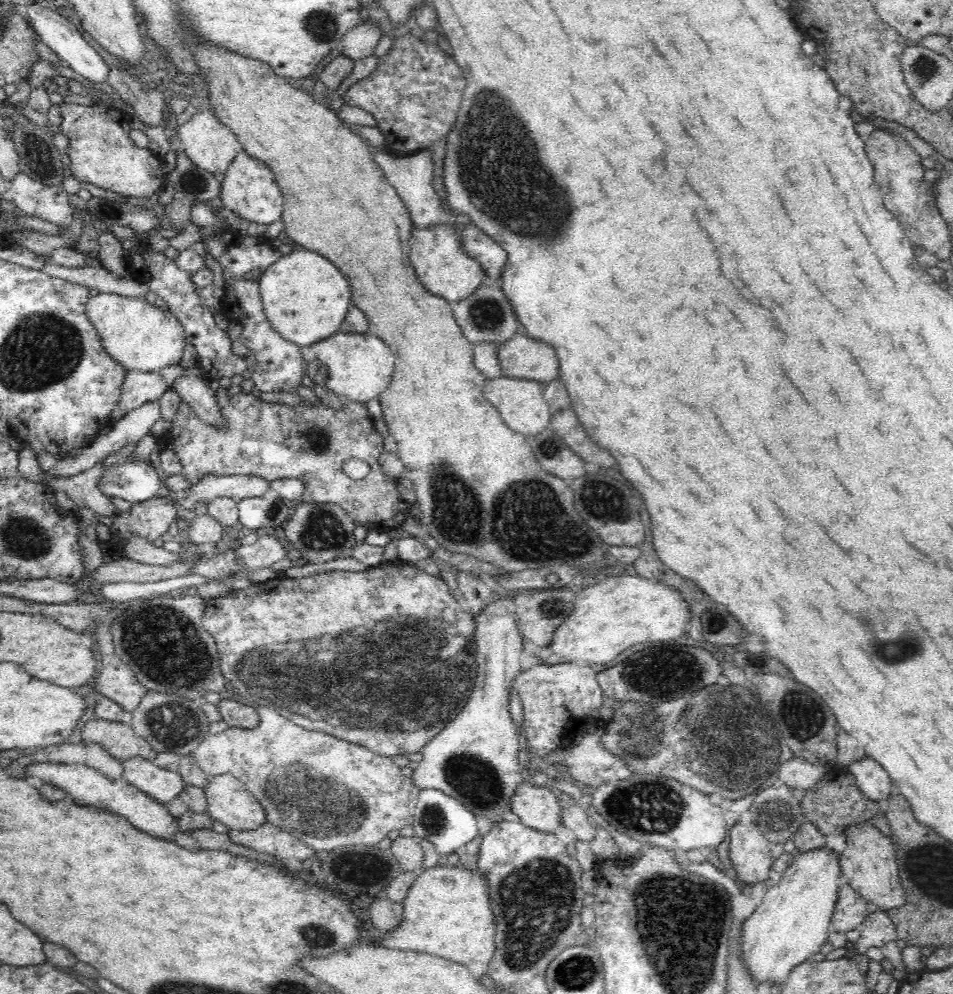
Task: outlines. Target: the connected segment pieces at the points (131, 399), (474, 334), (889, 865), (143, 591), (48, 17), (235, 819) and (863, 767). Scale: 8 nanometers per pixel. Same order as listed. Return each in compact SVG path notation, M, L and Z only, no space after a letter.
M132 370L124 382L122 399L115 412L112 413L112 420L122 419L126 414L140 409L140 406L148 402L160 402L169 389L160 373Z
M483 286L470 296L452 302L453 313L470 343L496 342L503 344L517 334L519 318L506 298L502 287Z
M875 821L850 823L845 828L845 850L839 858L840 872L848 877L851 888L868 902L876 904L878 910L892 910L905 902L901 886L897 853L889 836L885 836Z
M190 574L184 578L171 578L160 582L106 582L101 585L100 590L108 602L127 605L154 596L178 594L184 586L198 586L207 580L205 576Z
M38 4L29 5L23 10L26 11L27 17L30 18L31 25L34 26L40 39L57 54L64 64L69 65L72 70L92 83L107 82L110 72L108 64L82 36L80 30L74 27L73 20L66 19L57 11L44 8Z
M233 774L211 777L204 789L207 800L205 808L213 821L229 829L248 831L256 830L267 822L262 805Z
M868 756L853 762L849 766L848 772L855 776L860 792L872 801L889 800L895 792L886 770L882 768L880 763L873 761Z

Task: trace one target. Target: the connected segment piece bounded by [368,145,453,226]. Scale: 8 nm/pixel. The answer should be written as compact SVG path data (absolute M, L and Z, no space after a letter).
M368 145L368 151L381 166L381 169L386 172L386 178L398 190L400 198L404 198L404 204L410 208L414 226L428 226L429 223L445 222L452 219L453 213L448 213L444 209L440 194L434 186L434 162L428 148L422 148L415 151L414 154L404 156L391 156L386 151L376 152L371 145Z

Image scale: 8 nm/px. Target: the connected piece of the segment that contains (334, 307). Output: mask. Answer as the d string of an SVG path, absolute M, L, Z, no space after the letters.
M293 250L282 255L263 273L257 285L264 316L281 338L300 348L329 338L340 330L350 308L350 286L342 272L324 256L310 250Z

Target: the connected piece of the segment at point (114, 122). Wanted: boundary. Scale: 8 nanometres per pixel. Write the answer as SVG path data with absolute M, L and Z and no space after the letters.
M60 103L63 121L61 132L68 138L66 154L71 159L68 174L73 175L80 184L91 183L110 192L117 192L125 197L151 198L155 192L164 187L167 173L162 169L162 158L148 148L141 148L131 140L130 115L115 109L99 105L66 104Z

